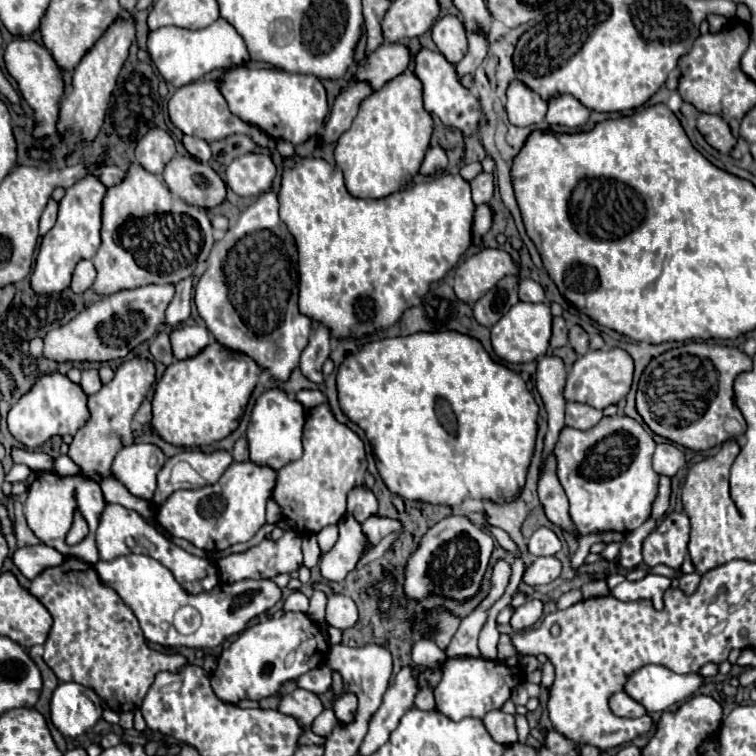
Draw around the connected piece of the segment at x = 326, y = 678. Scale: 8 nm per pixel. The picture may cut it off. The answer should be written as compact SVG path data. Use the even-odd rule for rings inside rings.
M316 667L316 669L308 671L306 675L302 675L298 679L298 687L308 689L308 691L312 691L316 695L326 693L330 689L330 685L332 685L332 677L330 677L330 669L328 667Z

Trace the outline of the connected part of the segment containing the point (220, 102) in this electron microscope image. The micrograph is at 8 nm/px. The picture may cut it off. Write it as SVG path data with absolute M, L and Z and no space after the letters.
M196 81L196 83L190 83L190 85L184 85L180 87L168 101L168 113L170 113L170 119L172 123L186 135L194 135L194 137L200 137L208 143L212 141L218 141L218 139L224 139L228 135L234 135L234 133L246 133L250 135L260 147L270 147L274 149L276 141L272 137L268 137L260 127L256 125L250 125L250 123L244 123L240 117L232 115L230 109L228 109L228 103L224 101L224 97L220 95L218 91L218 83L216 81Z

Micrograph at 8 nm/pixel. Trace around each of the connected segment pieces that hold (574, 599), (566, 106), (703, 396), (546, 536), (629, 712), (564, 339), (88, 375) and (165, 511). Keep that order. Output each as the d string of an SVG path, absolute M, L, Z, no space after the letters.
M570 591L570 593L562 595L562 597L556 601L556 605L558 605L558 609L566 609L566 607L578 603L580 599L582 599L582 593L580 593L580 591Z
M558 95L548 101L546 121L550 125L566 125L566 127L582 127L590 117L590 109L586 109L576 97Z
M686 343L654 357L644 369L636 409L656 433L692 451L706 451L746 431L742 413L734 403L732 383L738 373L750 371L752 359L738 347L718 343Z
M540 527L538 531L534 531L534 535L528 541L528 551L532 555L556 555L560 551L560 539L556 537L554 531Z
M618 691L610 697L610 709L618 717L642 717L642 715L646 715L646 709L624 691Z
M554 317L554 325L552 325L552 339L550 339L550 347L564 347L568 343L568 325L562 317Z
M84 369L84 371L82 371L82 381L80 381L80 385L82 385L82 389L84 389L86 395L94 395L94 393L102 387L100 377L98 377L98 371L96 371L96 369Z
M234 461L218 483L200 489L180 489L172 493L166 503L156 509L156 519L180 539L190 541L198 549L208 553L224 551L230 545L250 541L260 527L266 525L266 501L276 487L278 471L270 465L258 465L254 461Z

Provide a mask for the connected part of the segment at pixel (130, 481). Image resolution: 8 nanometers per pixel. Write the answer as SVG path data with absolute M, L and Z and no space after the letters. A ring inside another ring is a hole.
M132 443L114 459L112 475L126 485L132 495L150 501L156 489L156 473L162 469L164 461L166 455L158 445Z

